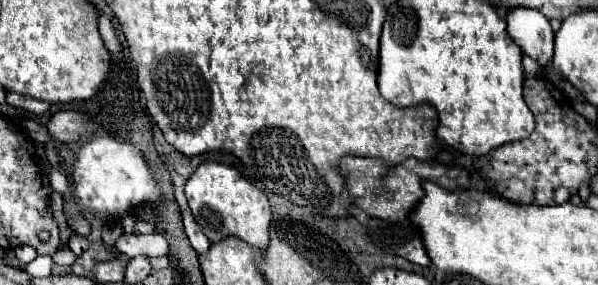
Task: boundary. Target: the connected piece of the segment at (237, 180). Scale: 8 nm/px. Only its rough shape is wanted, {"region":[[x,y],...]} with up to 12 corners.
{"region":[[202,163],[186,183],[210,243],[268,249],[270,203],[234,167]]}

